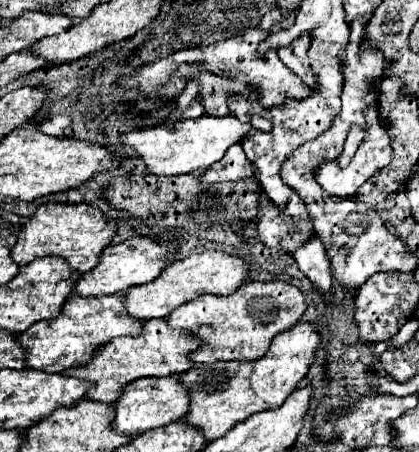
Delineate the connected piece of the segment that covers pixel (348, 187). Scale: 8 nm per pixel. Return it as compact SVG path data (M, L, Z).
M369 104L365 110L363 110L363 116L365 116L365 122L367 122L367 136L363 138L363 142L359 144L355 156L351 158L349 166L347 168L341 168L339 166L339 158L335 160L327 160L323 164L319 164L315 170L313 170L313 178L323 184L323 188L333 194L333 196L341 196L341 198L351 198L357 188L369 178L373 176L375 172L379 172L381 168L385 168L391 160L393 160L393 148L391 148L391 140L389 140L389 134L385 132L385 128L379 124L379 104Z

